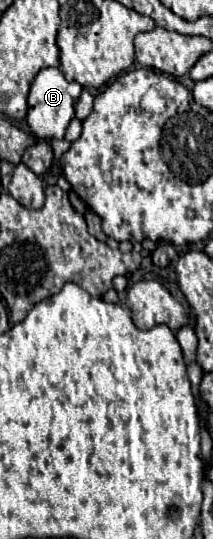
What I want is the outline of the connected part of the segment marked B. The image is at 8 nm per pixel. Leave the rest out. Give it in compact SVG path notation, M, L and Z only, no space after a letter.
M45 67L37 73L31 91L29 91L29 113L27 125L31 135L37 139L63 139L67 125L75 117L75 105L79 101L83 87L75 81L67 81L57 67Z

